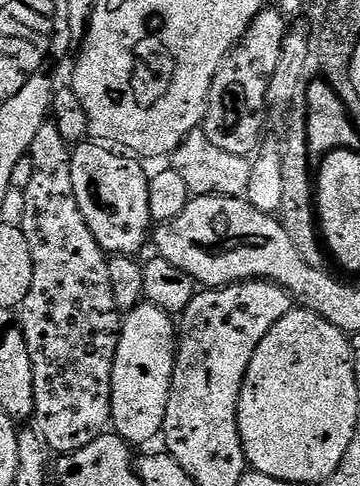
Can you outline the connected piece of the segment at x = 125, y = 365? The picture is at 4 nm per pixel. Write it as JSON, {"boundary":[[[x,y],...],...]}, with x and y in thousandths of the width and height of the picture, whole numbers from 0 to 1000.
{"boundary":[[[397,619],[350,642],[336,665],[331,708],[314,743],[314,784],[308,786],[308,858],[311,864],[375,862],[375,903],[408,912],[417,903],[439,905],[453,885],[458,842],[475,807],[475,778],[486,765],[486,724],[492,720],[492,665],[436,628]]]}

